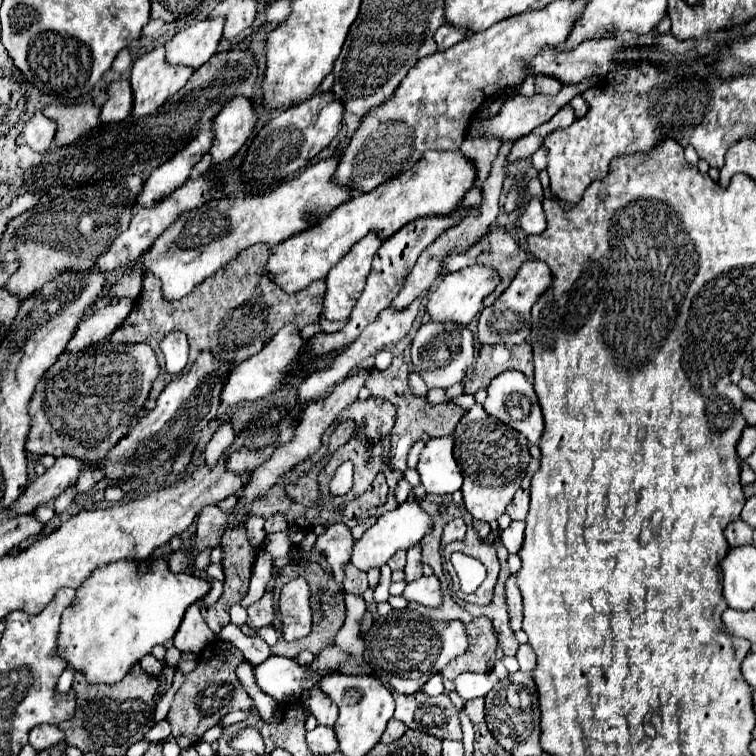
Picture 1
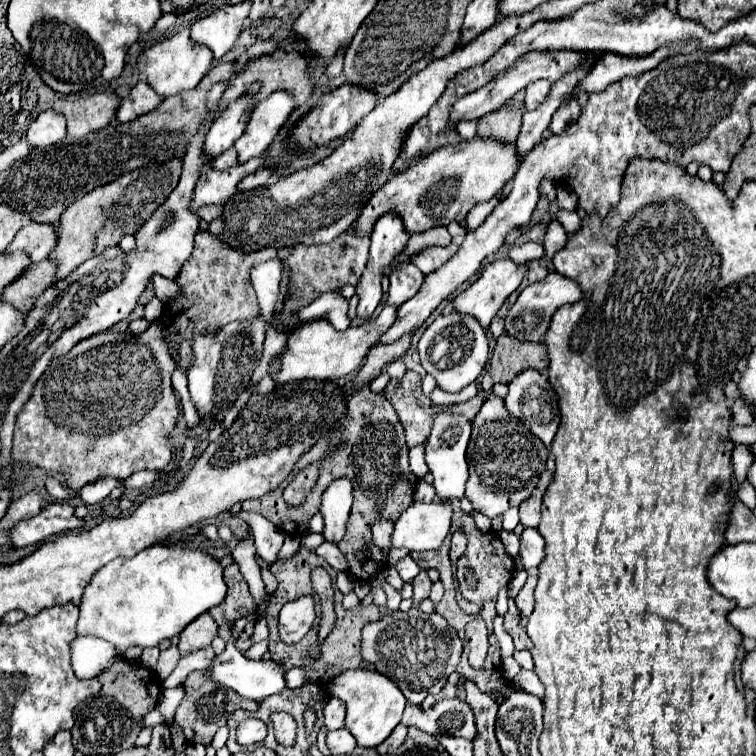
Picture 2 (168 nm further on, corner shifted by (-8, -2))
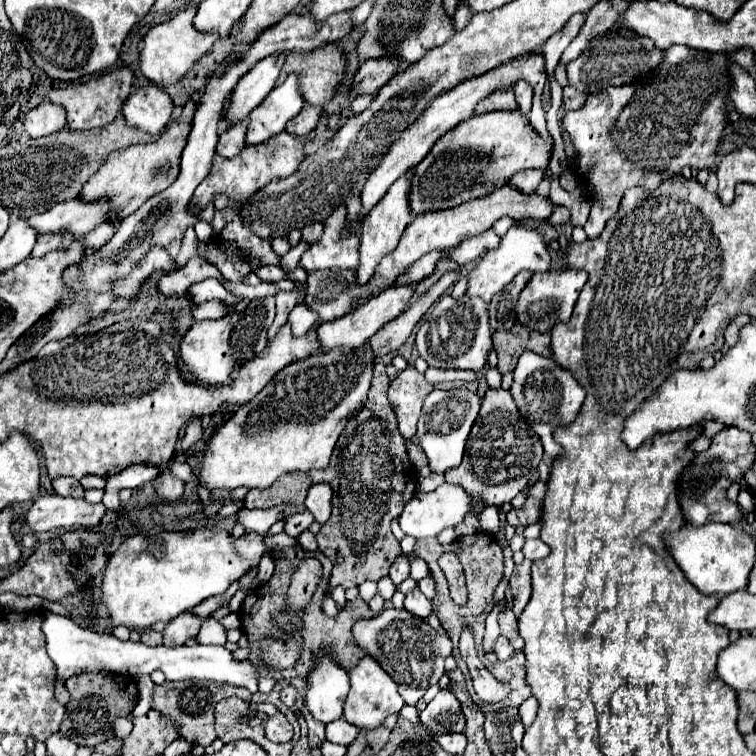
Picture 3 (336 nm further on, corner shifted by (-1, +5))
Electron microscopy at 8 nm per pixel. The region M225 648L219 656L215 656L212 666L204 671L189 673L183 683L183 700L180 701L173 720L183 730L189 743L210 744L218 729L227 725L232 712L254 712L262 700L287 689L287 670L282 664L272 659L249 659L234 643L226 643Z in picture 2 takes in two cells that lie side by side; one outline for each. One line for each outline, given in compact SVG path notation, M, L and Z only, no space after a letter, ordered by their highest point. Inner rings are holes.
M226 643L225 648L226 650L219 656L215 656L212 666L209 666L206 670L209 677L217 683L237 692L237 695L242 696L242 698L256 701L257 703L287 689L285 677L287 670L284 669L282 664L272 659L249 659L245 657L243 652L238 650L234 643Z
M206 670L195 671L188 674L183 683L183 700L180 701L173 720L183 730L189 743L208 745L214 738L218 729L227 725L228 717L235 710L256 711L259 703L242 698L237 692L226 688L223 684L211 679Z

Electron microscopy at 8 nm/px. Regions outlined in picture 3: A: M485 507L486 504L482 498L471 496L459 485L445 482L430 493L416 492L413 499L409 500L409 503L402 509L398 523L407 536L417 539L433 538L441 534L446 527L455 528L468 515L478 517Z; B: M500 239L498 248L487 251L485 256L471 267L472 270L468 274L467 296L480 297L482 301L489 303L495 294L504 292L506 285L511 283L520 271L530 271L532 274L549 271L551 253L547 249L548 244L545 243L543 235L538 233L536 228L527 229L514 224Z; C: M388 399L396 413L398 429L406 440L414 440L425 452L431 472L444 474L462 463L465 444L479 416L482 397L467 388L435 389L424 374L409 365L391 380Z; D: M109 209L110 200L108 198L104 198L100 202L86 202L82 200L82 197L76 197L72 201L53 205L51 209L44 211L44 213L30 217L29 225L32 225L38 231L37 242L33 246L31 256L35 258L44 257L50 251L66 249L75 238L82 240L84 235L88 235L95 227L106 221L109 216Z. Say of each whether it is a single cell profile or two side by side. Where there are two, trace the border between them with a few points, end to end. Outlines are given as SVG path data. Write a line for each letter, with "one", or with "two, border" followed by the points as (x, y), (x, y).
A: one
B: one
C: two, border (435, 389), (423, 400), (415, 425), (413, 439)
D: two, border (38, 234), (70, 231), (75, 237)

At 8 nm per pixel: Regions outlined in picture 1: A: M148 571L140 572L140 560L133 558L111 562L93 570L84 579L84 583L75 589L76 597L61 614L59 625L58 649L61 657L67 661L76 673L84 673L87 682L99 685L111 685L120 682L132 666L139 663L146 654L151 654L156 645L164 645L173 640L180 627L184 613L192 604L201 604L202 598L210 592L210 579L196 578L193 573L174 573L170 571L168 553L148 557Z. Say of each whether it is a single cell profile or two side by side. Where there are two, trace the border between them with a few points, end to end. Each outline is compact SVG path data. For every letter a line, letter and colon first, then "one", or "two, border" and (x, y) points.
A: one

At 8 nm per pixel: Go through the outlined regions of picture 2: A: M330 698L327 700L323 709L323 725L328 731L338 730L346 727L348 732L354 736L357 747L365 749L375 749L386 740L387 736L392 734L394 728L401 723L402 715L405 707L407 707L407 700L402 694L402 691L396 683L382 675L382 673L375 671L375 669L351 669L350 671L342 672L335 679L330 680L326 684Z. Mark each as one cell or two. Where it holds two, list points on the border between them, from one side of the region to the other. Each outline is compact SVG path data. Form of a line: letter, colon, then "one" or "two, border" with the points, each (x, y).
A: two, border (330, 697), (334, 696), (344, 703), (345, 726)

